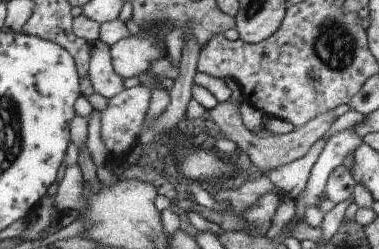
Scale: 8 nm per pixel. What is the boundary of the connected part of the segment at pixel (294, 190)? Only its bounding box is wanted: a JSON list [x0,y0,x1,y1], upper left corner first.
[266,135,327,199]

